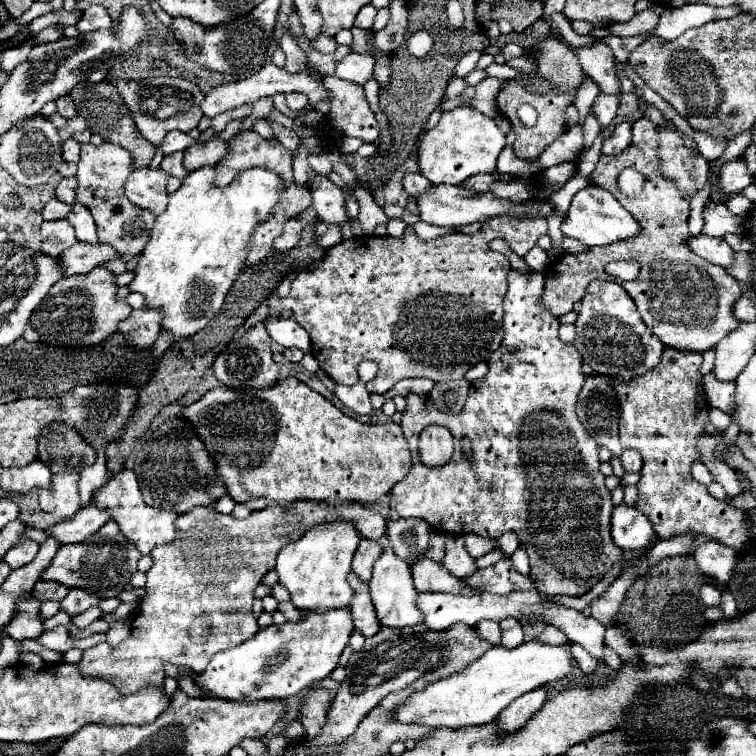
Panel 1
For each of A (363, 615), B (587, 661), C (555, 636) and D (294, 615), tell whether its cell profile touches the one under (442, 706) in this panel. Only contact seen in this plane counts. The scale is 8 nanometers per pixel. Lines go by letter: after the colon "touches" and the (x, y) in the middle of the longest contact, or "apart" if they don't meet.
A: apart
B: touches (572, 655)
C: touches (550, 643)
D: apart

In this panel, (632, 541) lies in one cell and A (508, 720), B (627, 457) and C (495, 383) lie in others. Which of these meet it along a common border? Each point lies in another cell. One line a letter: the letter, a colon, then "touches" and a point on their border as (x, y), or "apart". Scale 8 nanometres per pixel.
A: apart
B: apart
C: touches (610, 532)

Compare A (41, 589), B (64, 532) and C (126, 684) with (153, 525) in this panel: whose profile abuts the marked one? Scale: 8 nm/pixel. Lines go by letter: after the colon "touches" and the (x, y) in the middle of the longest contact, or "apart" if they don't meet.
A: apart
B: touches (102, 509)
C: touches (168, 542)

